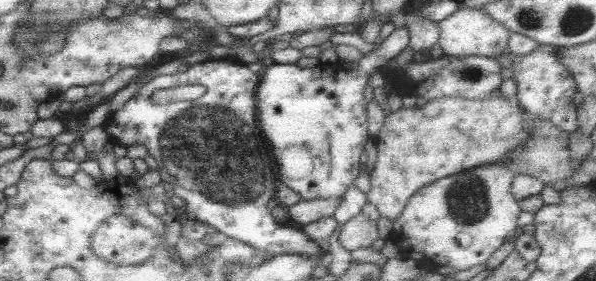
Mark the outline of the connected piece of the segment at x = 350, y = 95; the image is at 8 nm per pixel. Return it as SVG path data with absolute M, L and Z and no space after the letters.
M402 26L401 28L394 28L394 30L392 30L392 32L390 32L390 34L386 36L386 38L379 41L376 49L372 49L372 51L364 53L363 56L355 62L355 64L357 64L355 70L344 71L332 65L320 65L318 68L299 68L298 66L294 65L294 63L278 64L266 62L266 68L264 68L264 70L260 72L260 80L258 81L258 86L256 87L254 93L255 120L258 122L257 125L259 126L260 130L262 130L262 134L266 136L266 140L270 142L270 148L272 148L272 154L274 154L273 158L274 160L276 160L277 182L281 183L283 186L287 186L292 192L295 192L295 194L298 195L300 201L326 198L341 198L341 196L345 193L345 190L353 183L353 180L358 176L358 173L363 167L360 163L360 154L363 153L362 146L364 146L368 138L365 119L365 106L367 102L362 96L364 86L366 86L367 84L366 76L368 74L372 74L373 72L381 70L385 62L387 62L387 60L391 60L391 58L394 58L399 52L402 52L402 49L406 48L408 43L409 36L406 27Z

